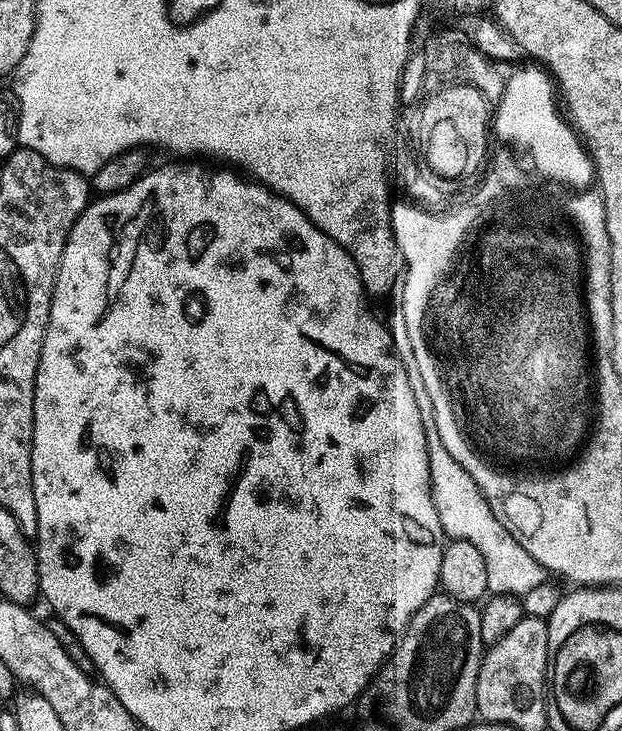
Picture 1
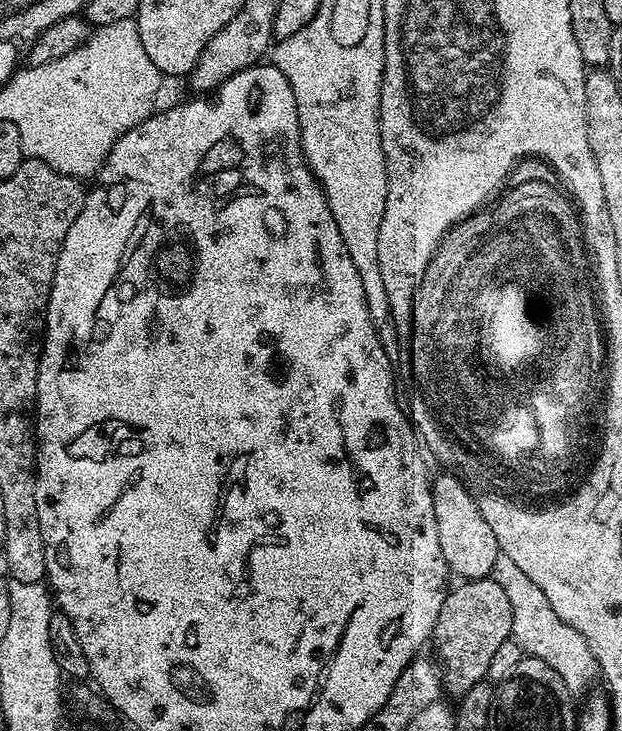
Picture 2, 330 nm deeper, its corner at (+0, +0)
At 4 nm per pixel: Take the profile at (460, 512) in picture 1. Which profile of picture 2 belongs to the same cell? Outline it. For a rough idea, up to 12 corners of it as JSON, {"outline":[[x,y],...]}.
{"outline":[[503,554],[491,579],[510,598],[511,639],[570,690],[598,672],[574,626]]}

